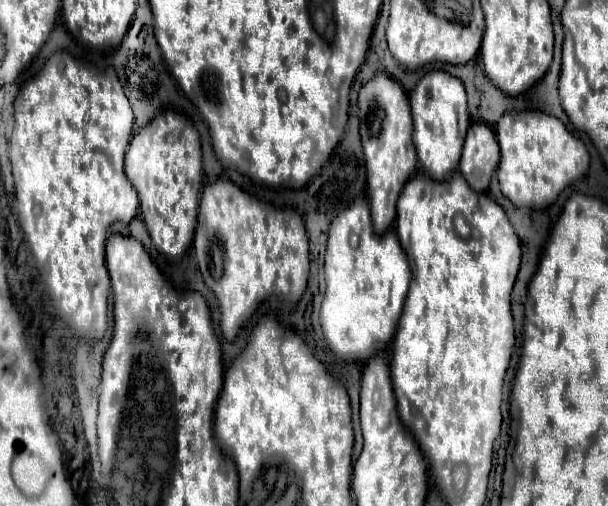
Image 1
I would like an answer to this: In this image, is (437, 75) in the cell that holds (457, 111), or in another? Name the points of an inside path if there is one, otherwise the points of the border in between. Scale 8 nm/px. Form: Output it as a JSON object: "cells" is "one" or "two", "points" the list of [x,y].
{"cells":"one","points":[[461,109]]}

